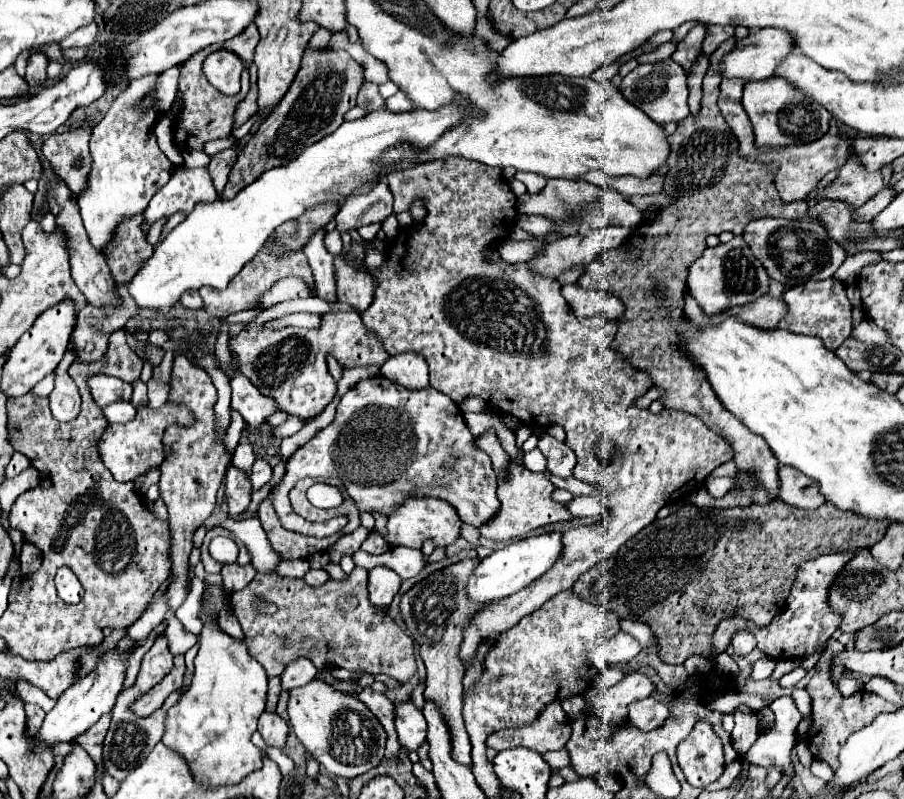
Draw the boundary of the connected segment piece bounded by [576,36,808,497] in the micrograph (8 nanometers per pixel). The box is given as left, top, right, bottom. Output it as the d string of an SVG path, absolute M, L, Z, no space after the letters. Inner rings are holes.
M735 36L724 41L712 55L710 67L704 75L702 83L702 109L694 117L686 117L678 123L678 129L668 137L672 145L672 153L668 157L670 171L666 173L664 193L678 197L676 203L662 207L660 215L644 221L640 225L640 241L638 249L642 251L638 261L630 261L626 257L626 249L630 243L624 243L618 249L610 249L602 253L596 261L592 261L582 277L578 279L578 287L582 289L600 289L614 293L624 303L624 313L616 319L618 333L614 337L614 351L618 351L634 369L642 369L650 375L652 387L662 389L664 395L660 403L668 409L678 409L700 417L714 433L722 435L734 449L734 461L740 471L752 471L760 483L770 491L772 497L778 497L778 459L770 453L770 447L762 437L750 433L746 425L742 425L732 413L728 413L712 387L708 385L702 369L690 363L684 355L670 349L674 341L674 329L678 319L684 315L682 293L686 289L686 273L688 265L698 259L706 247L708 235L720 235L722 231L734 231L734 235L742 235L746 225L752 219L762 217L782 217L790 219L790 215L804 215L808 209L806 201L792 201L790 205L780 201L778 191L774 187L774 165L750 163L738 157L738 141L730 133L720 109L716 105L718 99L718 61L736 46ZM640 315L646 317L646 333L644 343L630 343L632 321L638 321Z

